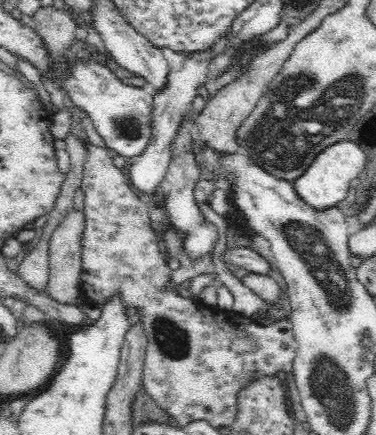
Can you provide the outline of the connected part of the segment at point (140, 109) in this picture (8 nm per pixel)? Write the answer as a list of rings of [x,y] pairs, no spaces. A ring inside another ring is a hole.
[[[75,59],[70,70],[70,77],[62,80],[62,90],[68,92],[72,102],[81,110],[90,114],[97,132],[103,137],[105,145],[117,154],[119,161],[123,158],[135,158],[151,144],[152,110],[154,95],[150,88],[128,86],[102,63],[91,63]]]

